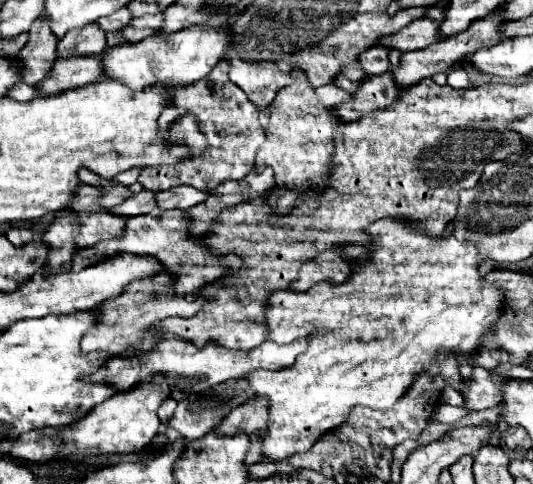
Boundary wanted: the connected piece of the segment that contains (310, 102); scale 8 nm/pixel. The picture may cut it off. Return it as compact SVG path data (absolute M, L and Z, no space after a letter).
M335 83L317 89L305 89L297 93L297 85L283 87L277 91L273 105L269 107L271 119L265 127L267 141L255 155L255 169L273 165L275 189L303 193L311 185L321 189L321 181L329 175L329 159L333 155L333 133L341 121L329 115L331 107L349 101L351 95L339 89Z

